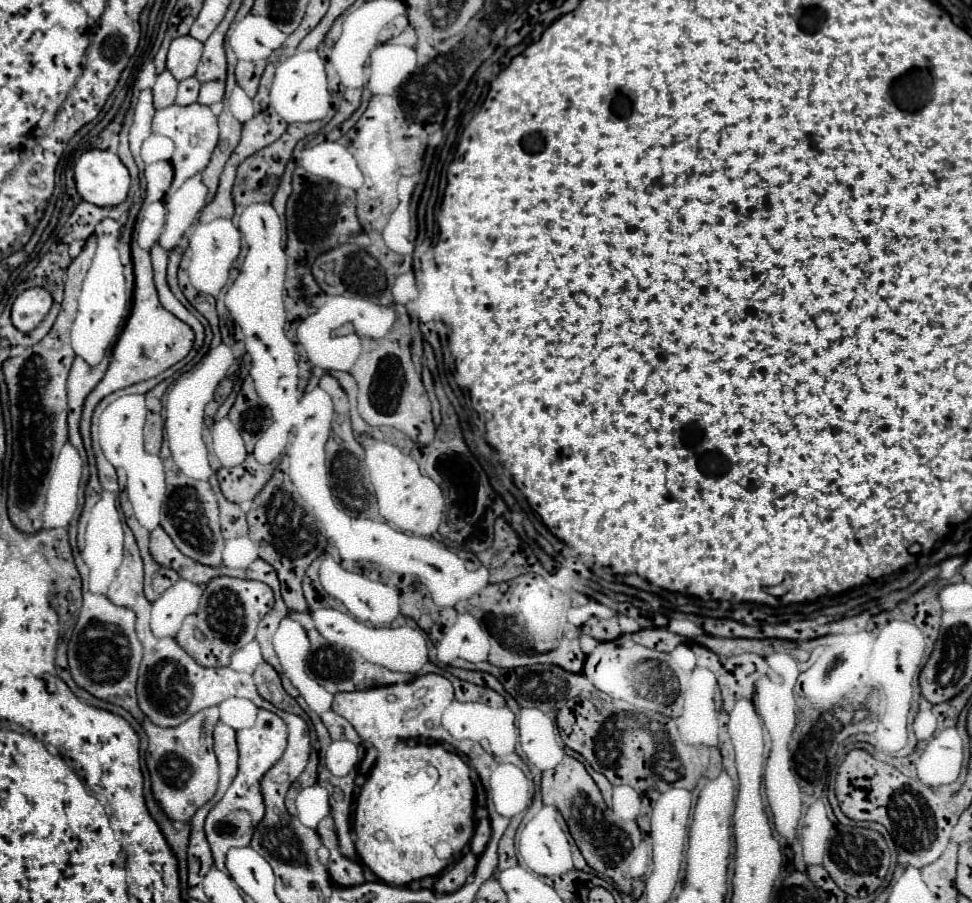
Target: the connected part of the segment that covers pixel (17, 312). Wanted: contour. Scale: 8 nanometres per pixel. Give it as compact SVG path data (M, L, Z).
M44 288L24 290L12 304L12 324L20 332L34 330L52 306L52 296Z

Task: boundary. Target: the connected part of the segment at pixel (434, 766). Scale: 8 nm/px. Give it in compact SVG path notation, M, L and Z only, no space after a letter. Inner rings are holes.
M416 744L416 746L402 746L398 750L394 750L390 756L386 758L380 758L376 760L376 766L372 768L368 780L364 782L360 794L358 794L358 800L356 800L356 816L354 816L354 844L356 844L356 850L362 858L362 862L384 882L388 884L394 884L394 886L408 886L412 880L420 880L420 878L426 878L426 876L436 876L440 874L446 866L448 866L448 860L440 860L436 858L436 852L434 852L434 846L438 842L448 842L452 846L454 852L460 852L472 838L474 834L474 786L472 786L472 780L470 780L470 768L468 764L454 752L448 752L442 744Z

